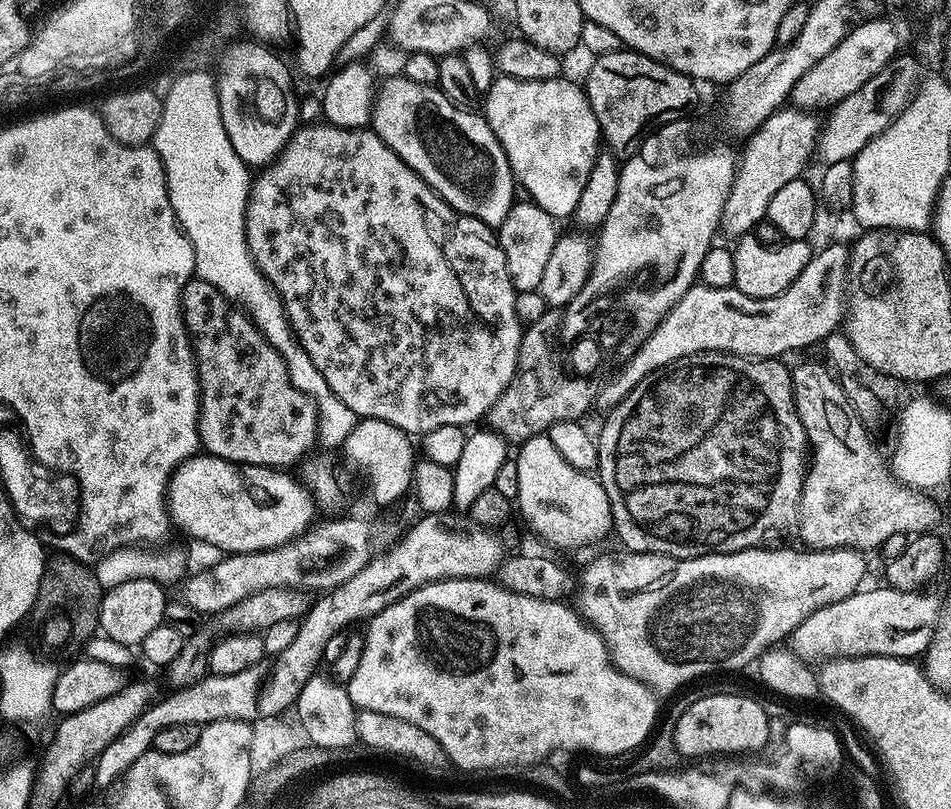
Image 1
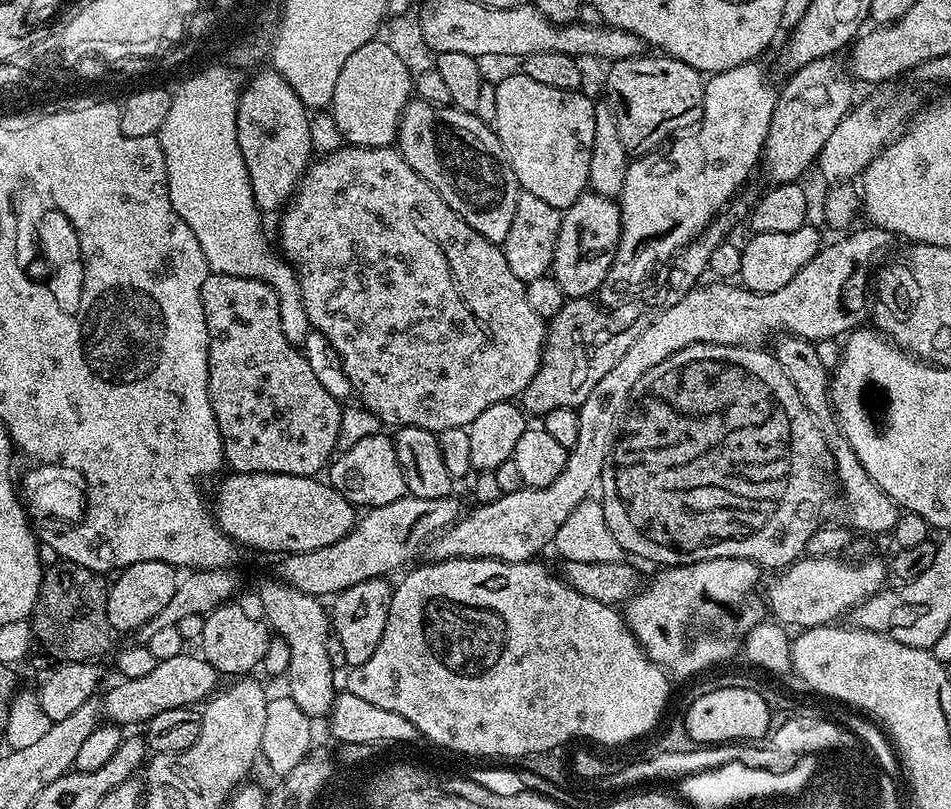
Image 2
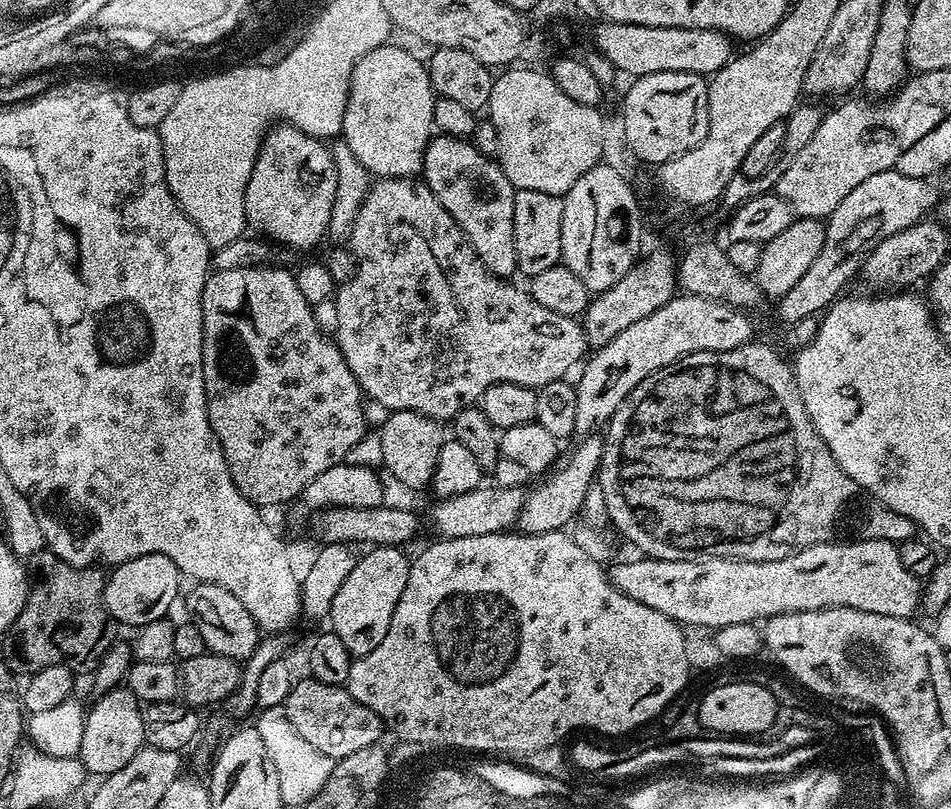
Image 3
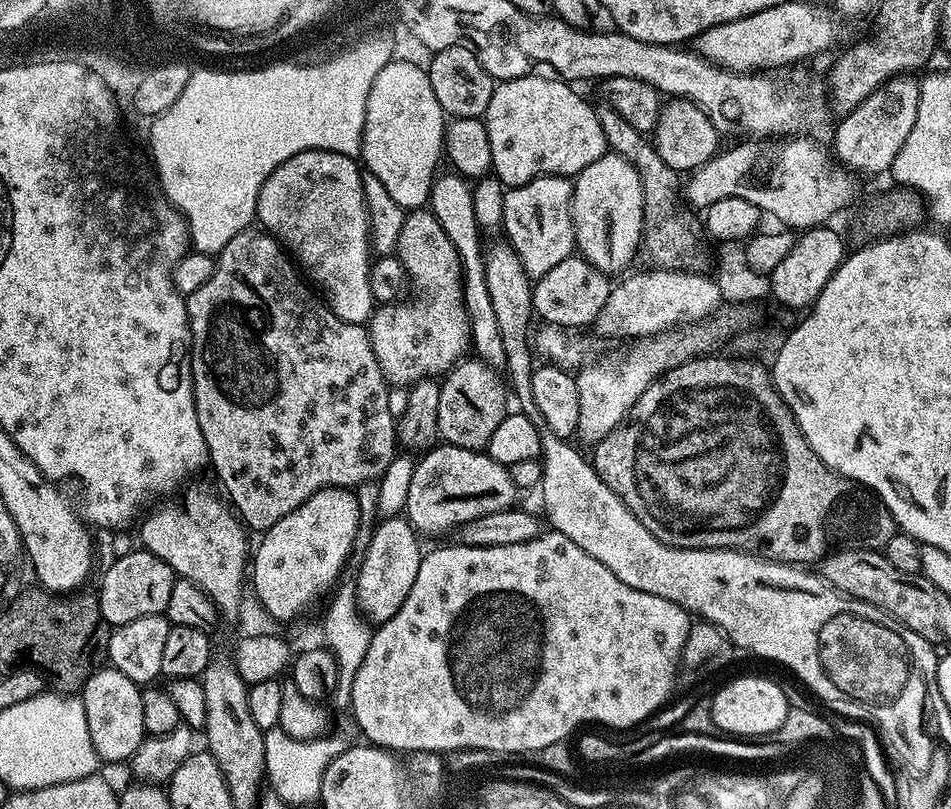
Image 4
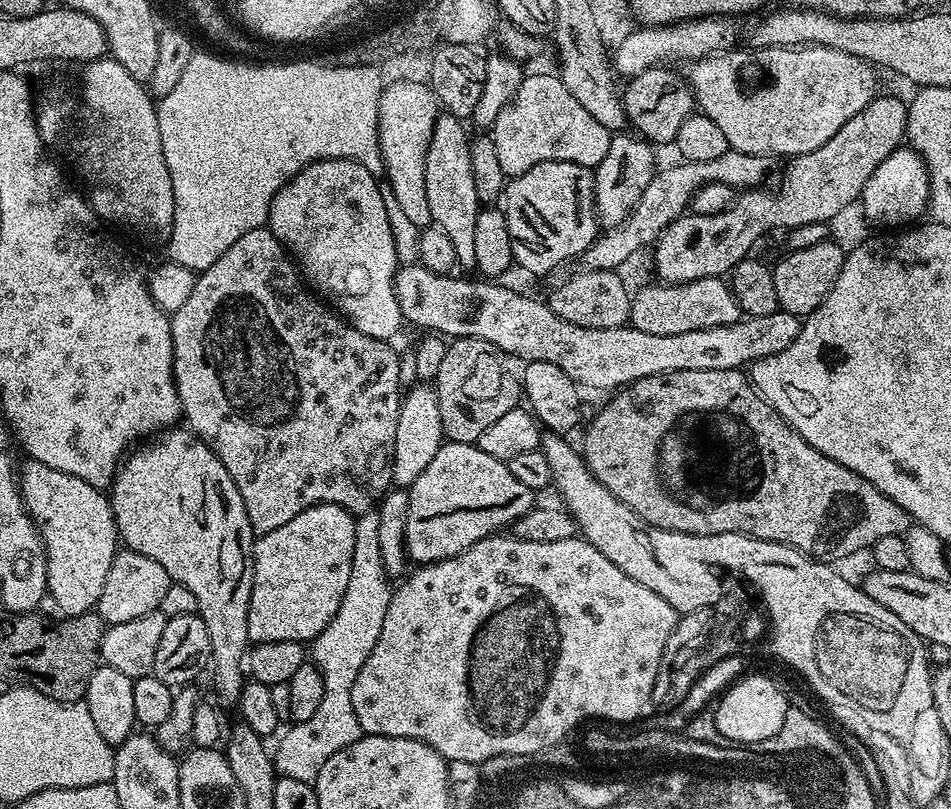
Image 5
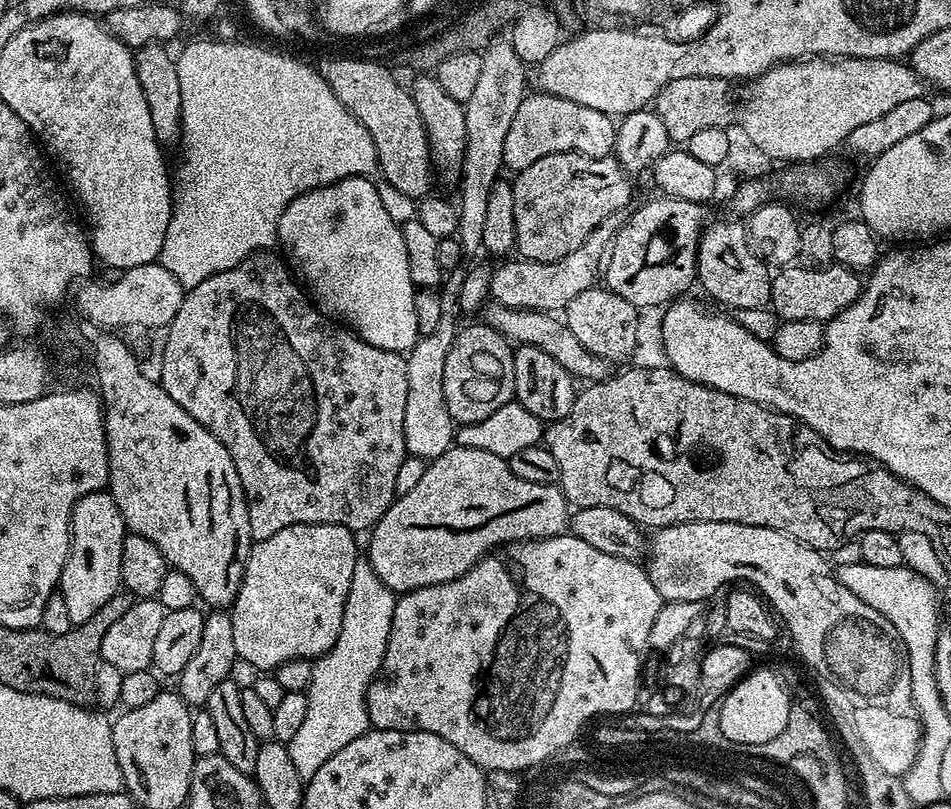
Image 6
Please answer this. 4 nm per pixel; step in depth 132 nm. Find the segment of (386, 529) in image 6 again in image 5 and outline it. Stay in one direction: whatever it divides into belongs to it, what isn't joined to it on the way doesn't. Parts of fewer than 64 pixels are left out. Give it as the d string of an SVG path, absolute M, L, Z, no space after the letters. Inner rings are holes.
M442 443L437 453L433 455L430 464L418 474L417 480L408 488L408 509L406 510L406 526L404 527L404 550L407 559L409 561L417 560L415 563L423 566L425 564L434 564L437 560L445 560L451 556L457 556L460 552L466 551L470 546L474 546L474 542L484 540L487 536L499 533L508 525L515 523L517 517L529 512L534 506L532 496L534 496L533 489L527 488L522 482L518 482L518 478L514 478L514 474L510 474L505 461L486 454L481 448L476 447L475 444Z

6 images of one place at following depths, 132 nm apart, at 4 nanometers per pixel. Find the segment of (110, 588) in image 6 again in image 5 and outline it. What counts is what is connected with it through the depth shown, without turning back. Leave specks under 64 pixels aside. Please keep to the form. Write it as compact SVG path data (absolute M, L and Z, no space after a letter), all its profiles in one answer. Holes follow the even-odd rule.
M28 458L18 468L18 487L20 503L28 513L40 540L44 544L46 560L47 595L61 608L64 616L77 616L95 609L98 598L102 594L102 586L106 586L106 574L110 574L110 562L118 551L116 523L112 517L112 506L109 497L101 489L90 486L82 478L74 474L66 474L62 470L54 470L42 462Z

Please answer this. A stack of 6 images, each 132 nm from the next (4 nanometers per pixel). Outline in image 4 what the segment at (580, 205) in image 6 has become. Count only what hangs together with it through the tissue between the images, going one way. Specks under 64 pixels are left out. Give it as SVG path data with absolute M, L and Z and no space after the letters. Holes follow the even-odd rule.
M539 176L505 191L502 229L530 278L546 274L562 258L573 255L576 227L572 224L572 185L566 176Z

